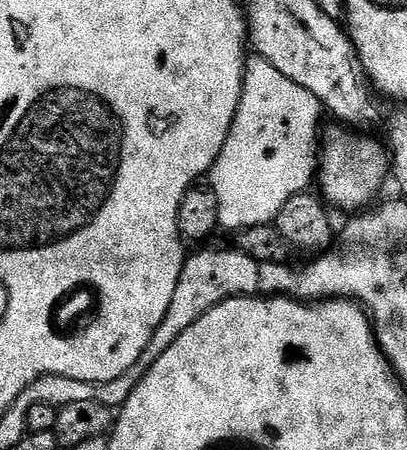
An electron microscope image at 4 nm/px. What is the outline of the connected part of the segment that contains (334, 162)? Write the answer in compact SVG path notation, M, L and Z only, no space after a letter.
M345 132L349 133L333 133L329 137L329 142L327 140L324 142L323 152L320 154L319 193L334 210L337 208L361 211L378 200L377 192L385 185L385 173L387 177L391 161L382 142L380 145L369 137L357 138L353 134L356 132Z

